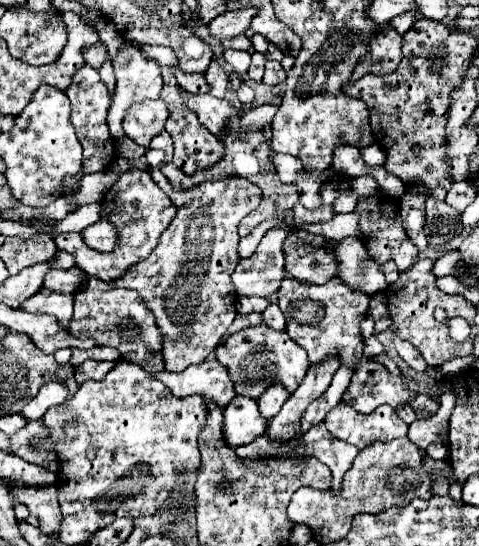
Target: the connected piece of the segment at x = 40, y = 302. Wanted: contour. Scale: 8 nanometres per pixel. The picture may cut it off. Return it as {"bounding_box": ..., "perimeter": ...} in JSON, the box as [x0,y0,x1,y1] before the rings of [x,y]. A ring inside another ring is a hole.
{"bounding_box":[19,288,73,328],"perimeter":[[[41,288],[39,294],[27,298],[19,310],[31,314],[51,314],[57,318],[61,328],[69,328],[69,316],[73,314],[73,296],[71,294],[57,294],[47,288]]]}

